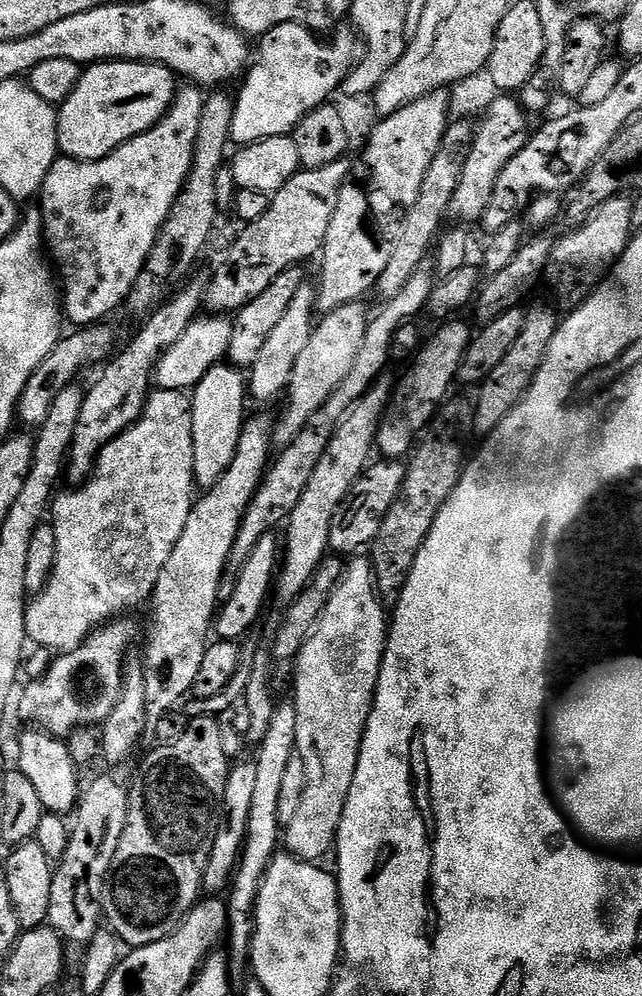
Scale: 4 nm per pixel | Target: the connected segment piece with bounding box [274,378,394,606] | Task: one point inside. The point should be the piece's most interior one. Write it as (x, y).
(346, 457)

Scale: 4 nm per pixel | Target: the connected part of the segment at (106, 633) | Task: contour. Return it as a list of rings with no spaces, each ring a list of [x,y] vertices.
[[[116,618],[111,622],[95,628],[77,648],[57,655],[56,661],[44,672],[41,680],[36,680],[24,692],[20,700],[20,716],[24,720],[33,720],[37,729],[43,730],[57,738],[67,737],[76,728],[103,725],[111,714],[117,700],[120,699],[122,671],[120,663],[124,660],[124,648],[132,644],[136,636],[136,624],[128,618]]]

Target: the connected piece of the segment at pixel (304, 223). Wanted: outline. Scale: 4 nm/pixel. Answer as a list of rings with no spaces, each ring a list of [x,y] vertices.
[[[347,159],[335,160],[321,168],[305,168],[295,172],[290,182],[286,182],[286,186],[271,193],[268,209],[262,214],[262,218],[239,229],[241,232],[237,234],[232,249],[225,254],[224,261],[213,270],[212,277],[207,277],[202,299],[203,307],[212,314],[235,314],[250,302],[254,302],[254,298],[258,298],[258,294],[262,294],[262,290],[266,290],[266,286],[270,286],[274,278],[278,278],[278,274],[282,274],[287,268],[303,265],[303,260],[310,259],[312,255],[315,257],[324,247],[330,218],[334,218],[336,199],[349,171],[350,164]]]

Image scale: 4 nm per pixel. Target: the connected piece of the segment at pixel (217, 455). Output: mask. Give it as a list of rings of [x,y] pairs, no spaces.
[[[221,362],[206,370],[202,382],[191,389],[192,433],[194,434],[194,480],[201,489],[207,490],[216,484],[218,478],[226,472],[230,462],[234,462],[234,454],[238,450],[238,438],[242,434],[242,426],[246,419],[244,412],[244,396],[246,400],[246,376],[241,369],[228,362]]]

